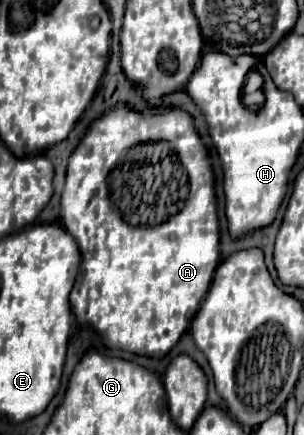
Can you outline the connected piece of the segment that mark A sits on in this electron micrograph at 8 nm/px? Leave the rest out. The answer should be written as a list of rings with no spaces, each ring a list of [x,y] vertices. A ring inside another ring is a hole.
[[[117,105],[103,113],[99,119],[95,119],[89,125],[87,135],[81,139],[81,143],[75,147],[75,151],[69,157],[67,165],[67,183],[61,195],[61,219],[79,245],[81,251],[81,271],[71,291],[71,309],[81,323],[89,323],[101,337],[105,339],[105,345],[111,349],[123,349],[137,355],[149,355],[149,357],[163,357],[169,353],[169,349],[179,341],[179,337],[189,329],[189,323],[193,321],[195,313],[199,311],[199,305],[203,297],[207,295],[207,289],[211,285],[213,273],[219,265],[219,219],[217,219],[217,201],[215,201],[215,189],[213,189],[213,167],[209,161],[209,151],[205,149],[195,125],[193,117],[179,109],[179,107],[167,107],[165,113],[153,113],[145,115],[141,111],[131,109],[129,105]]]

